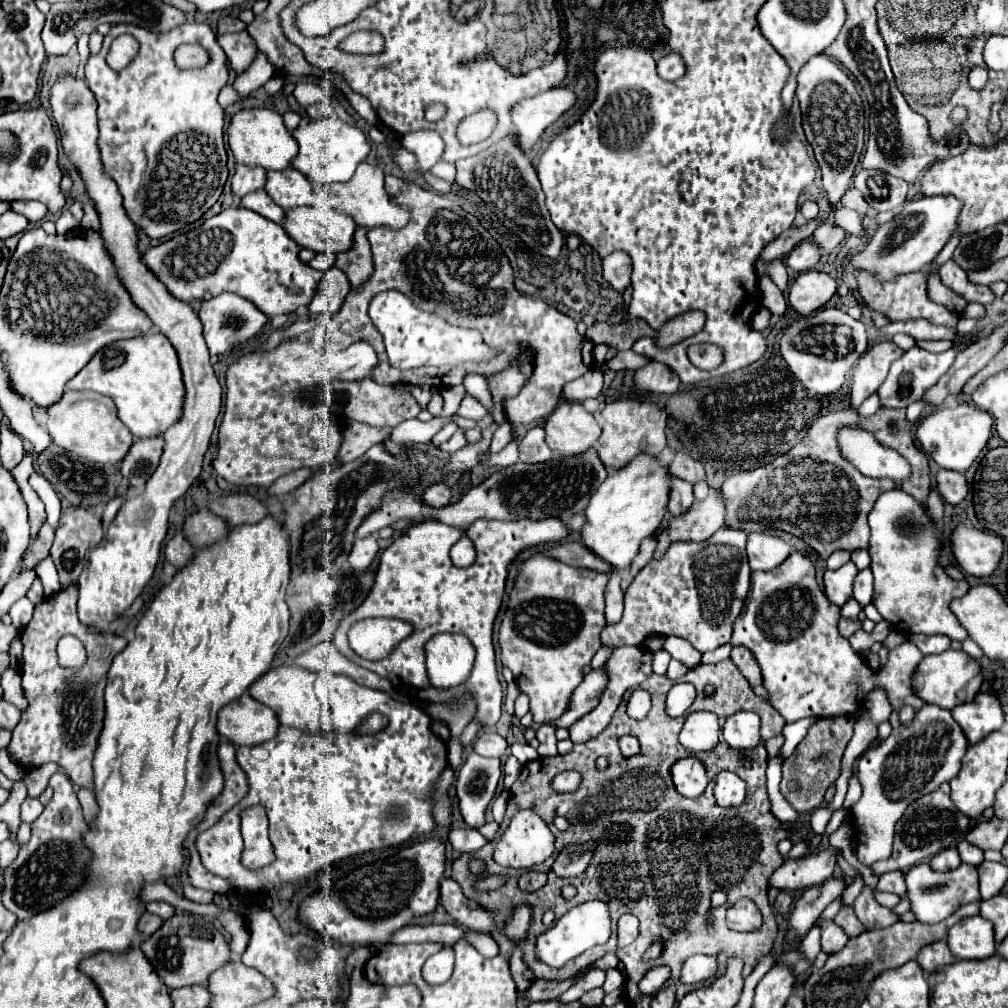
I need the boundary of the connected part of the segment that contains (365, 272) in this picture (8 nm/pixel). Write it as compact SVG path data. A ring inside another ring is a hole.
M356 226L352 248L348 252L336 254L334 266L344 270L352 286L360 286L360 282L372 274L372 252L370 252L370 242L366 234L368 234L368 228Z

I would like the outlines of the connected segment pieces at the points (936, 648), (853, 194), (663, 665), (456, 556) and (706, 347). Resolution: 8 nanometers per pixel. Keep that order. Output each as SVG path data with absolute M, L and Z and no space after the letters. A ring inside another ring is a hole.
M912 634L910 640L924 652L924 654L940 654L950 648L950 638L946 636L924 636L924 634Z
M849 188L840 201L841 205L854 211L865 214L869 204L864 200L862 194L855 188Z
M660 648L660 650L652 652L652 672L654 674L666 674L668 662L670 662L670 654L666 650Z
M463 536L450 550L450 557L455 566L468 567L476 558L471 540Z
M692 344L688 346L688 358L694 362L694 366L712 370L723 361L723 350L712 344Z

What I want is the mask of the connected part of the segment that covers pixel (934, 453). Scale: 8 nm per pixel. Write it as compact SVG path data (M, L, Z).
M960 404L956 408L938 408L920 420L916 428L916 440L920 450L930 456L940 468L966 472L970 464L978 458L982 448L986 446L992 434L992 418L984 410L968 404Z

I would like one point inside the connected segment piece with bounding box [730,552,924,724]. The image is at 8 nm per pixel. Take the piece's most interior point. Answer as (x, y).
(809, 671)

